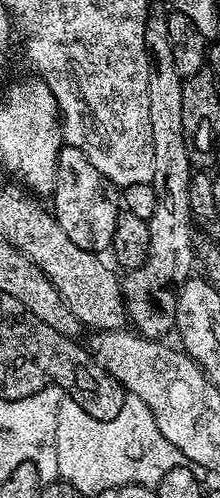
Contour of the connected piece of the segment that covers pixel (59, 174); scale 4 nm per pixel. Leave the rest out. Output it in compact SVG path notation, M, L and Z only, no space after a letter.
M67 145L61 147L56 169L56 190L50 196L50 207L58 225L62 225L66 237L70 237L78 249L104 253L111 248L114 229L122 213L118 191L102 177L102 173L98 173L98 169L94 169L94 165L90 165L82 149Z

